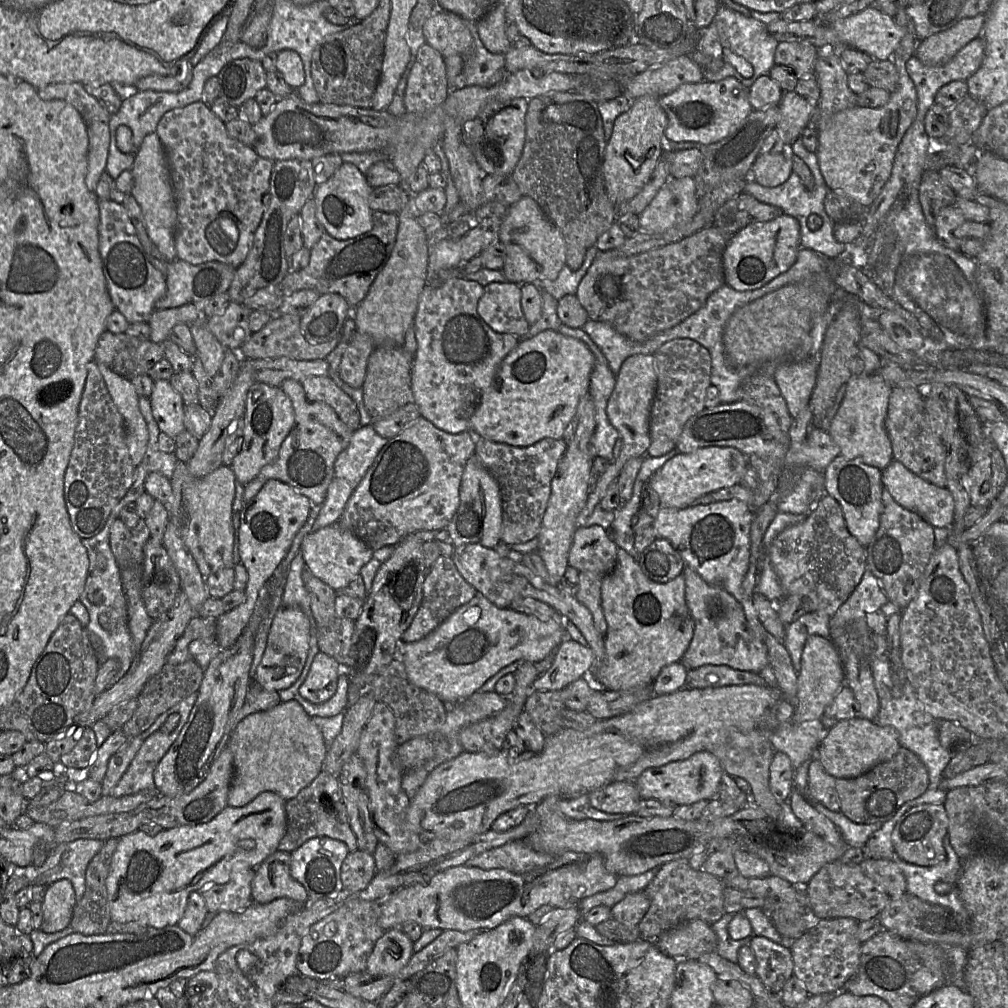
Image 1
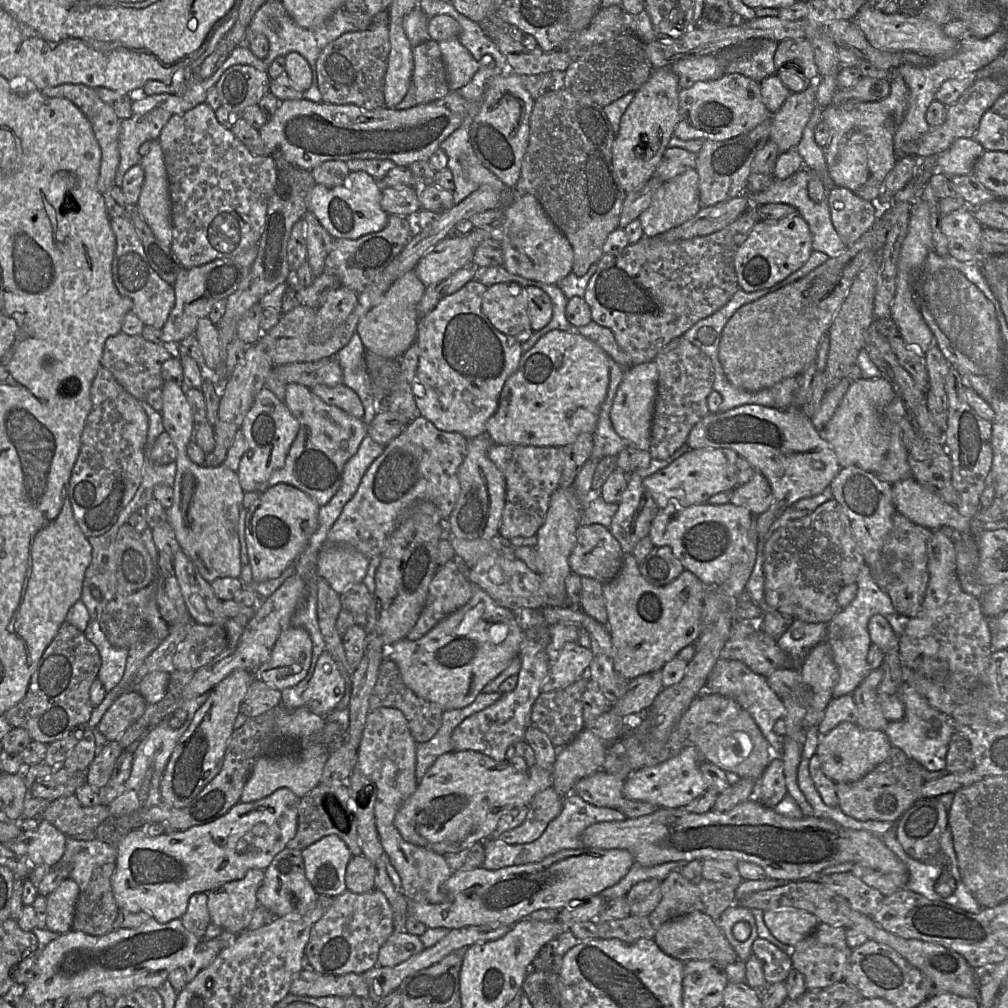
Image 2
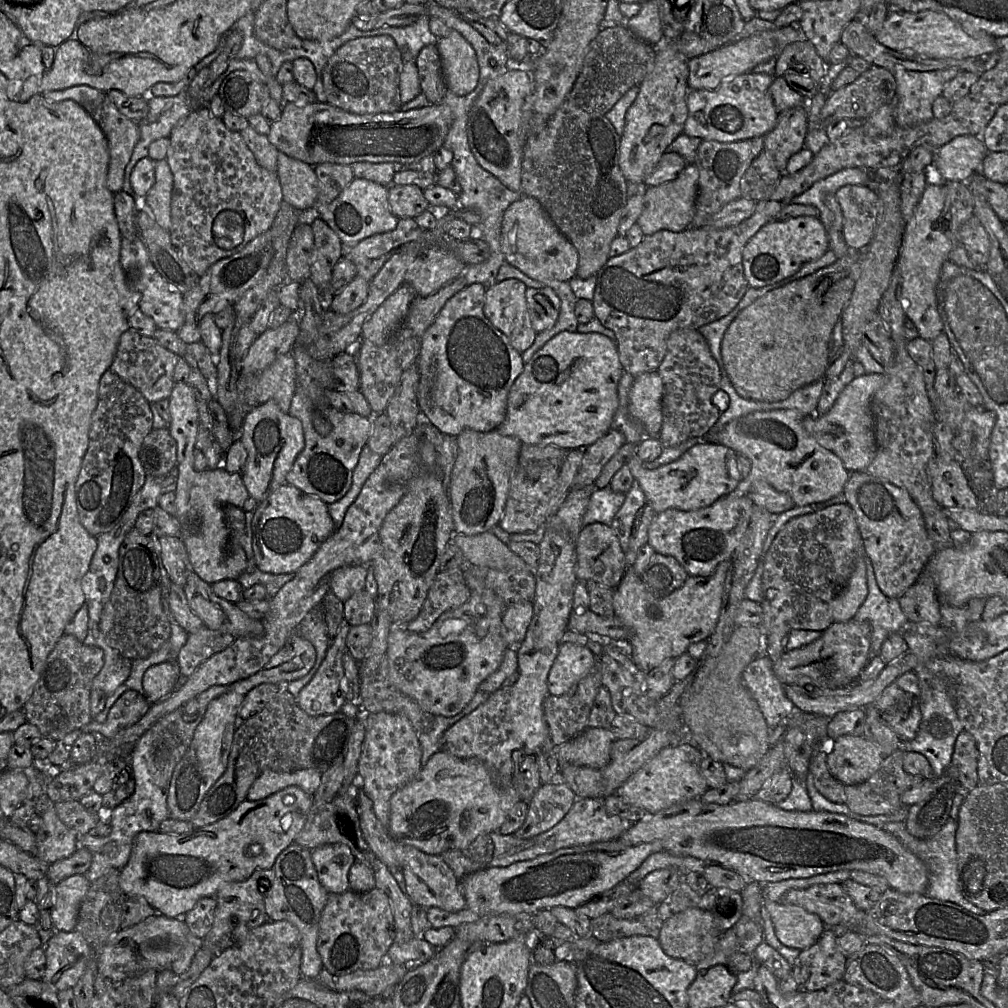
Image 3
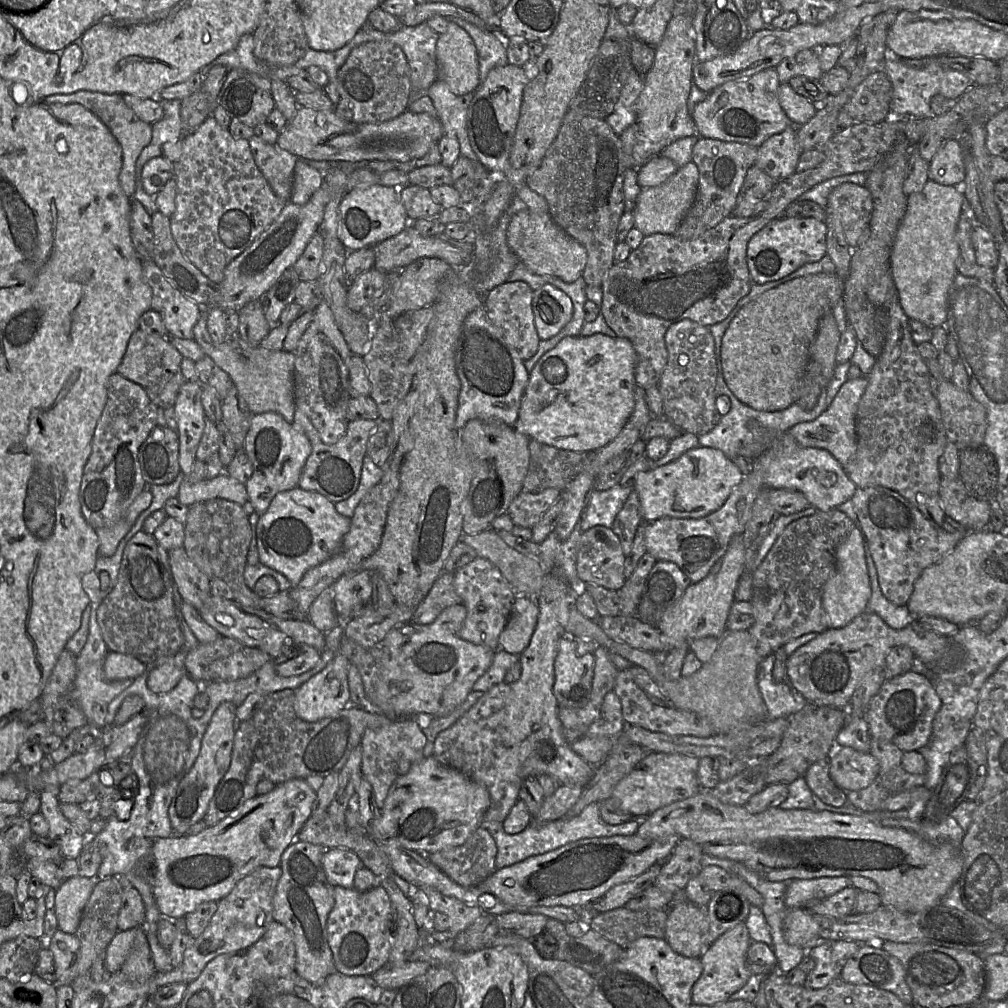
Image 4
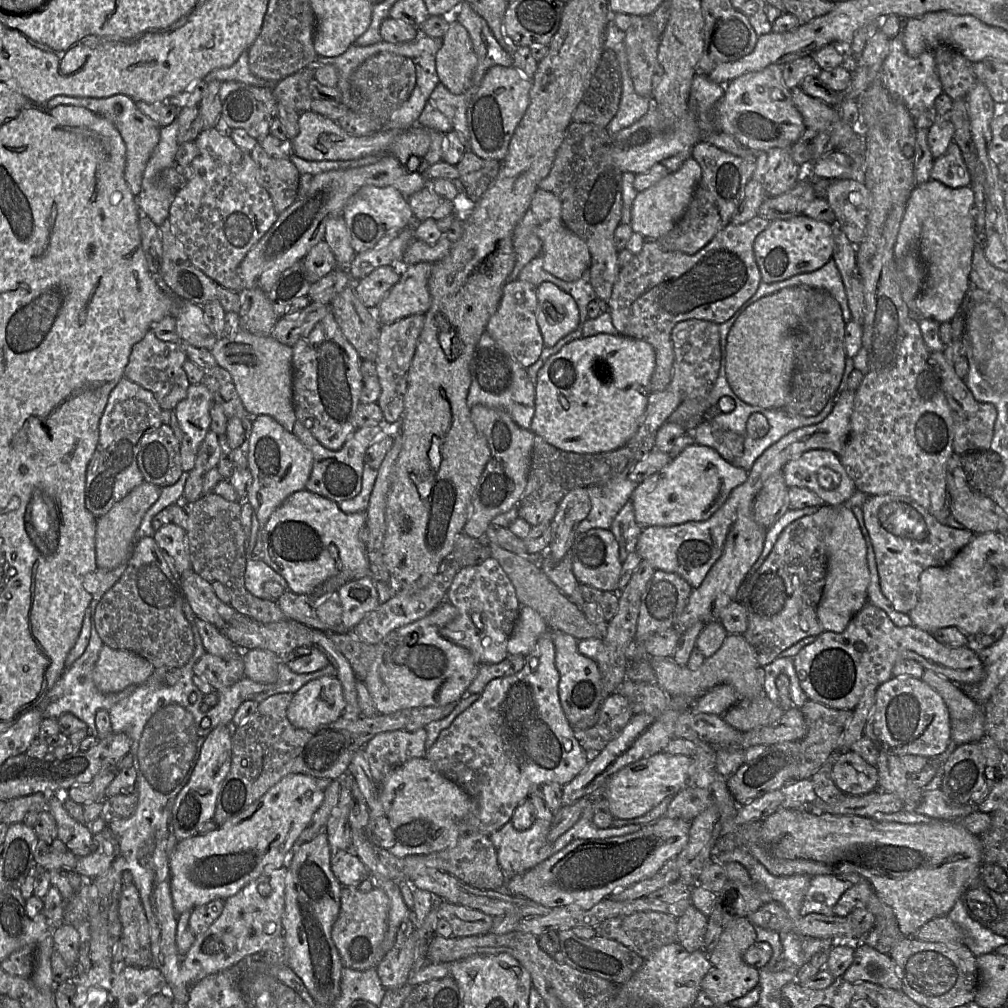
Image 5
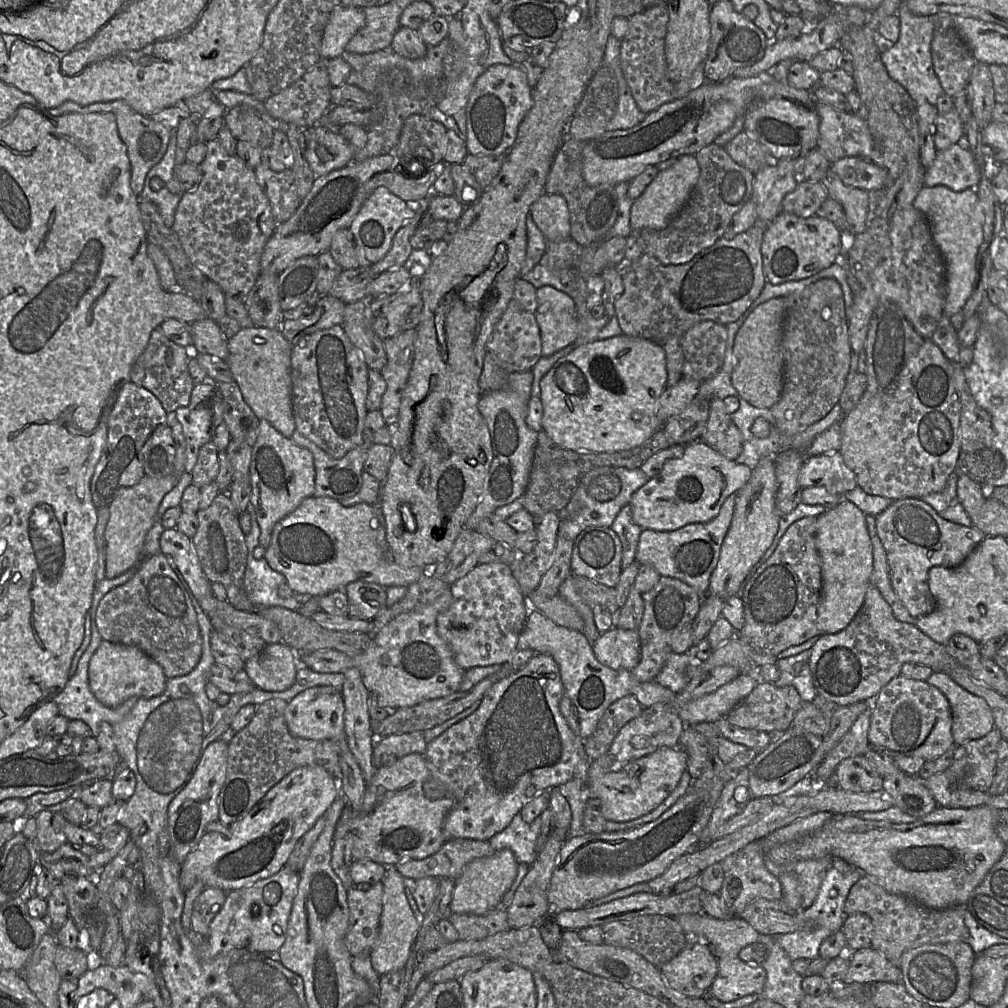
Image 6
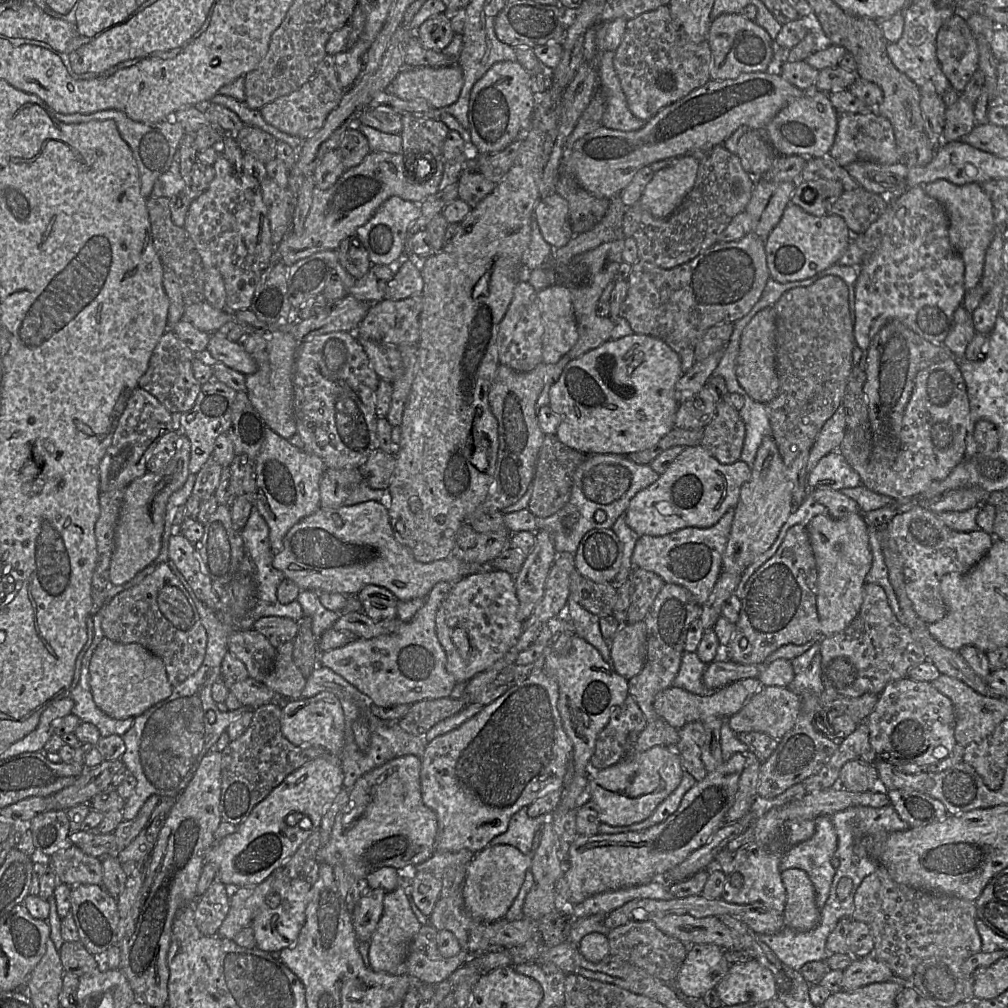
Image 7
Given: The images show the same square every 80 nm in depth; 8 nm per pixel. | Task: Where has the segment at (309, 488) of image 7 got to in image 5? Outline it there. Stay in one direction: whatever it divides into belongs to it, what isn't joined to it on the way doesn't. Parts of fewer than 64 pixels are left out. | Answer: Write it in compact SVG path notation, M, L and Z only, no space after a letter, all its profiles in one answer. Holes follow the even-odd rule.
M270 415L254 417L248 453L249 469L253 483L247 496L257 513L259 532L256 546L249 557L261 559L263 551L262 530L271 514L293 493L304 490L313 466L313 455L304 444L287 431Z

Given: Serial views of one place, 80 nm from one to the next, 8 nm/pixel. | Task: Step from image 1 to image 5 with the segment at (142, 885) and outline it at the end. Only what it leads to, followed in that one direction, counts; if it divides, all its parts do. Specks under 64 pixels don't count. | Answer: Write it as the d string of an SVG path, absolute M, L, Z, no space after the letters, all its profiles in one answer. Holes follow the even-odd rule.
M292 773L283 777L242 813L218 825L215 830L178 841L169 860L171 896L175 912L180 915L215 899L226 900L258 878L265 870L286 866L286 861L296 848L296 841L310 824L323 798L324 786L317 778Z

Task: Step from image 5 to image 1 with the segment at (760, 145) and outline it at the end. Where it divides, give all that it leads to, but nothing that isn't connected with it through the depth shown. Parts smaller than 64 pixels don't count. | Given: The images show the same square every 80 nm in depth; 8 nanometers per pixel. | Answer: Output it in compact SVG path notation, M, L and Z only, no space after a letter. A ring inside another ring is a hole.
M732 76L718 82L683 84L660 97L659 103L668 118L664 140L696 142L701 145L709 145L726 138L736 131L754 110L749 101L749 88Z

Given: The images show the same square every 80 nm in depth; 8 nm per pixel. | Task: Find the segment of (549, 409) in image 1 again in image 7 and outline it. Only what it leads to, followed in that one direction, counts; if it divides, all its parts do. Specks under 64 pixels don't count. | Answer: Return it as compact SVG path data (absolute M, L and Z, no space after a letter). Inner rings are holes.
M634 333L617 340L609 340L581 357L570 360L558 381L551 386L549 390L549 407L558 418L555 435L566 446L584 454L630 454L649 449L675 428L675 417L679 407L679 402L675 398L675 385L683 374L679 355L660 338Z

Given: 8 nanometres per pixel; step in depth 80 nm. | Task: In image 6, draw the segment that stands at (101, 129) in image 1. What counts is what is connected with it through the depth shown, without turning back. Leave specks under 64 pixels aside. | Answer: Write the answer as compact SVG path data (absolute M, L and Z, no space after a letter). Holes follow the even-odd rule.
M114 100L110 102L97 102L89 105L79 105L72 101L66 101L56 108L49 108L51 115L66 114L71 111L87 113L113 113L116 116L118 133L127 147L131 164L131 189L136 195L140 195L144 188L145 178L149 170L157 165L165 155L173 130L160 122L152 120L135 112L125 101Z

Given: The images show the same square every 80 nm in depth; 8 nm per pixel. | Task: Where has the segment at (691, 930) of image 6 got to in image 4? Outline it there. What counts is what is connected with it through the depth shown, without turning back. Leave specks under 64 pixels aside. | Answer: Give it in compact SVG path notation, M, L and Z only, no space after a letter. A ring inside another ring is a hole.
M744 922L720 935L700 956L702 973L692 987L692 1004L715 1005L725 1002L739 991L752 975L746 967L746 953L751 944Z

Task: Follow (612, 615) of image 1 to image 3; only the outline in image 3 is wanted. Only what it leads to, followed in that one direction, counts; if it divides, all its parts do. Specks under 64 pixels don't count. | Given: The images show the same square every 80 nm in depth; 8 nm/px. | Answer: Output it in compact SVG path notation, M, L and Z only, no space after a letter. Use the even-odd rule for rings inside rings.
M728 559L720 562L710 576L689 575L682 587L663 598L647 591L633 566L626 568L621 582L613 590L613 610L614 616L629 629L630 658L641 671L648 672L666 659L683 655L691 644L707 640L713 633L731 565L732 560Z

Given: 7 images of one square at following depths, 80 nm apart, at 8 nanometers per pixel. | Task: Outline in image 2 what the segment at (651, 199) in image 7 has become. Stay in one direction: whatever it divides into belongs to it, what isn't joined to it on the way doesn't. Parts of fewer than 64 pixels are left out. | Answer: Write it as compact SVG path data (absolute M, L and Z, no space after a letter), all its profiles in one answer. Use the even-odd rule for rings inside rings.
M689 169L663 183L638 220L644 235L654 237L690 220L700 208L699 176L696 169Z

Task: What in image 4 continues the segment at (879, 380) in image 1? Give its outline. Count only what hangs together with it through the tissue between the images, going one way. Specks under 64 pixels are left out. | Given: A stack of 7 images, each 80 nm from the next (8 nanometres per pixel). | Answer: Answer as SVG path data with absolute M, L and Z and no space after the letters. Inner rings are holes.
M866 376L847 380L839 389L828 408L816 419L800 422L784 434L788 434L802 447L813 447L827 450L844 466L851 460L857 449L856 413L858 403L867 387Z

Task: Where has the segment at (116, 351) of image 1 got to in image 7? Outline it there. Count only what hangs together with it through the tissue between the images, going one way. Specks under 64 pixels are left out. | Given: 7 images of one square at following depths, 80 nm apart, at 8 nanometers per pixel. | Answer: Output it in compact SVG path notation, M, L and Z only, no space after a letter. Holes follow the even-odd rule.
M166 330L152 353L147 371L139 379L139 387L154 395L171 413L189 411L202 386L193 373L195 357L196 354L172 330Z

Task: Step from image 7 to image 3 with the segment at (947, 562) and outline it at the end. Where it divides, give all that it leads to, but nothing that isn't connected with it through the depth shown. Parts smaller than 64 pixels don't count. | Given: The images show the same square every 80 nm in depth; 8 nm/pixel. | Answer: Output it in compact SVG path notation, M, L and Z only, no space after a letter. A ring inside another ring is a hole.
M864 471L850 472L842 495L855 514L864 553L871 560L880 590L887 597L899 599L916 582L926 564L937 552L934 542L928 536L921 510L905 489Z

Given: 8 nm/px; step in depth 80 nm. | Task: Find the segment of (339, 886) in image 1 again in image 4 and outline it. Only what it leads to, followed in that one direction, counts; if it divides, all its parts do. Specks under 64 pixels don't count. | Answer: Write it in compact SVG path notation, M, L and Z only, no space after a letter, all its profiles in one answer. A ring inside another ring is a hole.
M341 847L325 849L321 863L329 883L343 888L354 888L355 873L363 866L353 851Z

